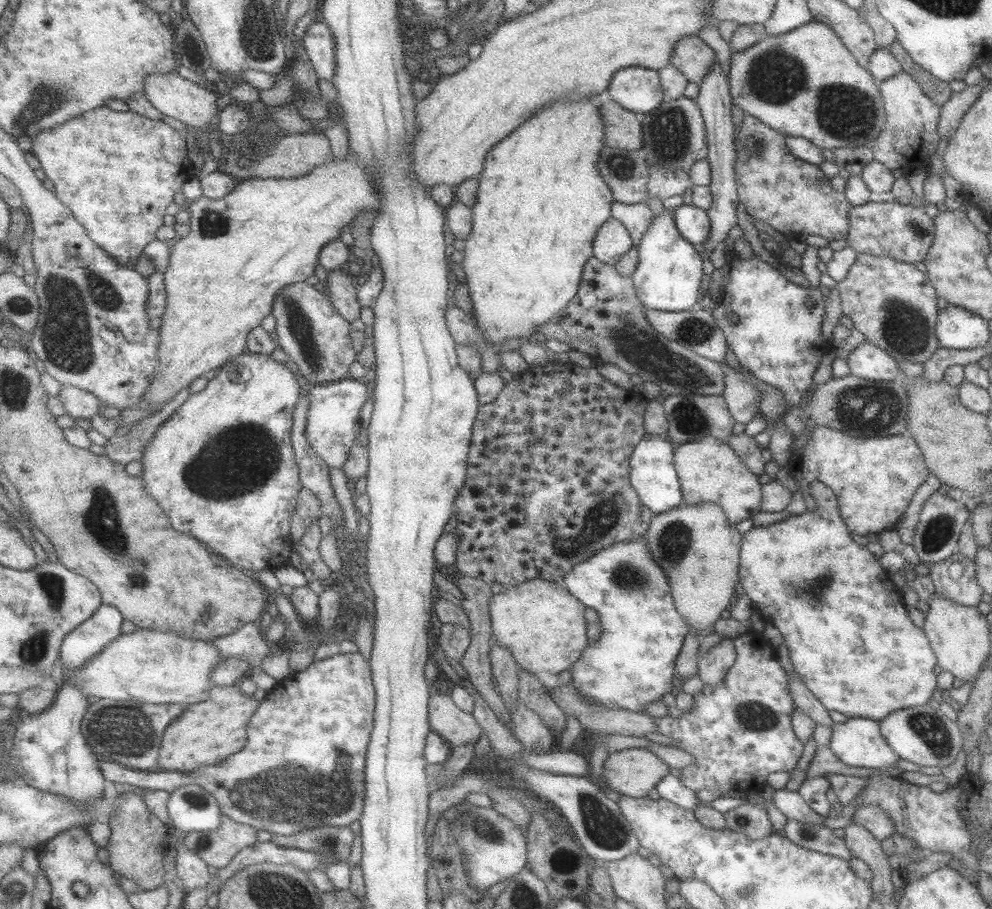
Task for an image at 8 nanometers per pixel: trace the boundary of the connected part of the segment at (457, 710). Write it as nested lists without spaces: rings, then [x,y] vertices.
[[[434,691],[431,700],[431,723],[454,748],[477,744],[485,733],[474,713],[458,706],[453,694]]]

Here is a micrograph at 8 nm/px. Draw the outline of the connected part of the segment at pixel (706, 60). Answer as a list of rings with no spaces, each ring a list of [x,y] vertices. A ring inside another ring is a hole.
[[[686,35],[677,40],[669,62],[680,70],[689,82],[698,84],[704,75],[709,73],[711,64],[718,61],[714,50],[698,35]]]

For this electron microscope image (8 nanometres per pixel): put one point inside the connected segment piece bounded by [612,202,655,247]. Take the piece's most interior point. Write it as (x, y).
(637, 218)

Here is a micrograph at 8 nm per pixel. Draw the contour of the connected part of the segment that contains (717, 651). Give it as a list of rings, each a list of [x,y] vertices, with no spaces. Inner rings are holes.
[[[730,638],[723,639],[697,661],[700,679],[704,685],[716,686],[716,684],[720,684],[728,670],[736,662],[733,640]]]

